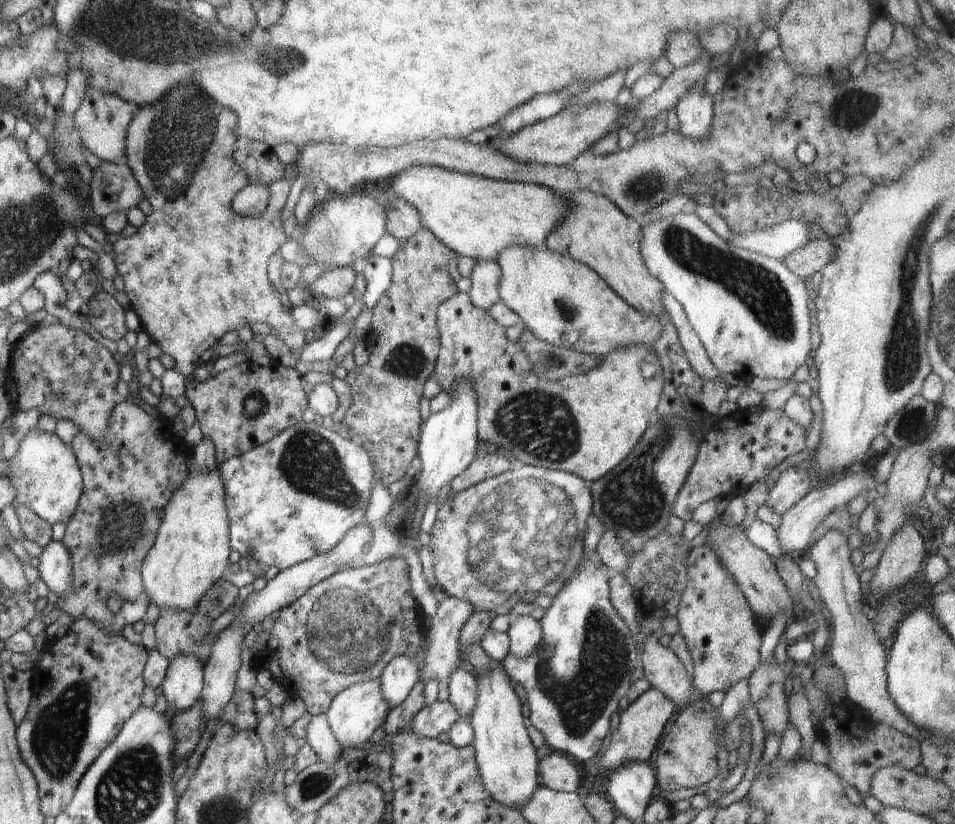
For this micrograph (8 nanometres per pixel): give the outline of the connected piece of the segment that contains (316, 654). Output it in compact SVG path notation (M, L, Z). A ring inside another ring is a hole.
M388 558L388 560L380 562L380 564L346 568L342 571L338 571L336 574L326 578L326 580L306 590L302 596L298 597L292 604L286 606L286 608L279 610L272 631L268 633L269 638L266 648L270 650L268 656L270 665L267 670L272 675L274 682L282 687L287 696L292 697L296 695L298 698L304 700L307 712L312 716L328 712L327 708L339 692L350 688L350 686L354 684L358 684L358 682L366 682L366 680L380 678L382 671L386 668L386 664L394 659L394 656L402 654L402 656L410 656L410 658L414 659L414 656L418 654L418 650L420 650L422 644L424 644L424 633L420 624L416 626L416 630L408 630L406 624L404 624L402 606L415 606L416 620L420 620L419 603L412 596L411 582L409 581L409 566L406 564L404 558Z

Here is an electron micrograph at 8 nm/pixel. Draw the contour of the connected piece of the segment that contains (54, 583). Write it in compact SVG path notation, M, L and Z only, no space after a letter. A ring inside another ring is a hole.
M52 540L44 547L39 557L37 568L40 578L44 580L50 592L56 596L64 596L64 592L72 587L72 563L66 545Z

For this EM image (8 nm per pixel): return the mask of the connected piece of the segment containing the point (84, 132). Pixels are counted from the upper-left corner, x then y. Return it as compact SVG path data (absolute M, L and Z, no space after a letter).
M87 88L84 98L80 102L78 110L74 115L74 124L80 130L82 144L100 160L104 162L115 162L119 165L126 165L126 135L128 125L138 114L139 106L136 103L122 100L115 94L106 94L96 88Z

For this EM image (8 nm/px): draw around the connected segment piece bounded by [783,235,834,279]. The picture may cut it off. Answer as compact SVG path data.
M829 235L828 238L809 240L802 248L794 250L784 258L783 263L796 276L806 279L815 272L821 271L832 260L832 256L834 256L834 244L830 242Z

